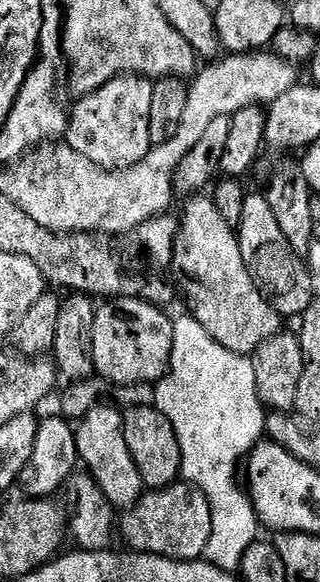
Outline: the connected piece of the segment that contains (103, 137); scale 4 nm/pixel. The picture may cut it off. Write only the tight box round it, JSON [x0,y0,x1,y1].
[66,76,155,170]

